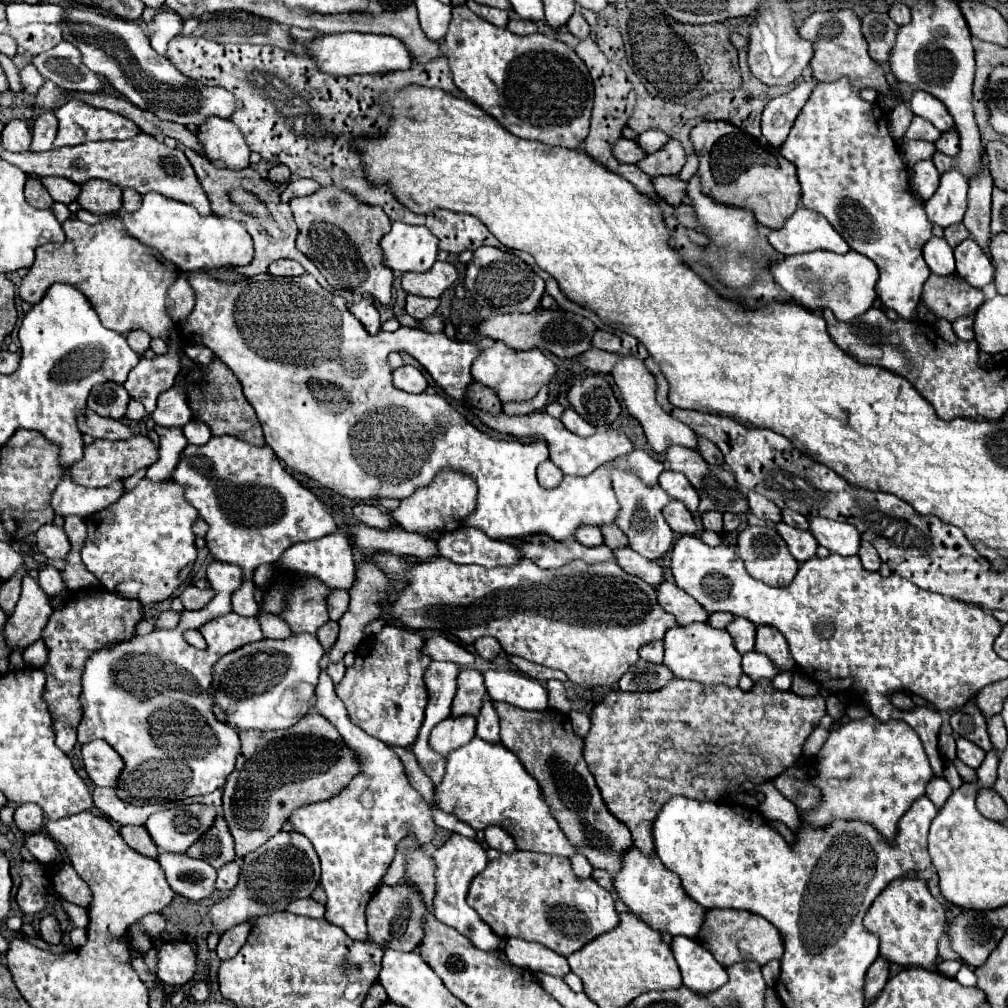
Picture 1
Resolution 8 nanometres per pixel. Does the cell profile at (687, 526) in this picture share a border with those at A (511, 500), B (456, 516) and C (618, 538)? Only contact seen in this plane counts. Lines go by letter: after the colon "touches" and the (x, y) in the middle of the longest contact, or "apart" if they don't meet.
A: touches (685, 506)
B: apart
C: apart

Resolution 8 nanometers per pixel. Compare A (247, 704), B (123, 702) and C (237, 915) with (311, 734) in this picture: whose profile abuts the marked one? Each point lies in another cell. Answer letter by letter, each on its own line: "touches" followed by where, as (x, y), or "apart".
A: touches (276, 729)
B: touches (236, 759)
C: touches (261, 845)

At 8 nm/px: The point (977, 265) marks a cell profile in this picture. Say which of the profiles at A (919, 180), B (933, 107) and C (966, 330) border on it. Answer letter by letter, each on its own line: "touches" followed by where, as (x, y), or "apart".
A: apart
B: apart
C: apart

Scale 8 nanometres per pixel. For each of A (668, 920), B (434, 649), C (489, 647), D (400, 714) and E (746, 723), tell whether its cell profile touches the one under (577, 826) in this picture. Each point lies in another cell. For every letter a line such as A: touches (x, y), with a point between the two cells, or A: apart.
A: touches (622, 861)
B: apart
C: apart
D: apart
E: touches (602, 797)

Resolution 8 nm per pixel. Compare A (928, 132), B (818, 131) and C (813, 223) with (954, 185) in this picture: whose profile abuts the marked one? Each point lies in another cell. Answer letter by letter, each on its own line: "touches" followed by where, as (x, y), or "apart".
A: apart
B: touches (926, 215)
C: apart

